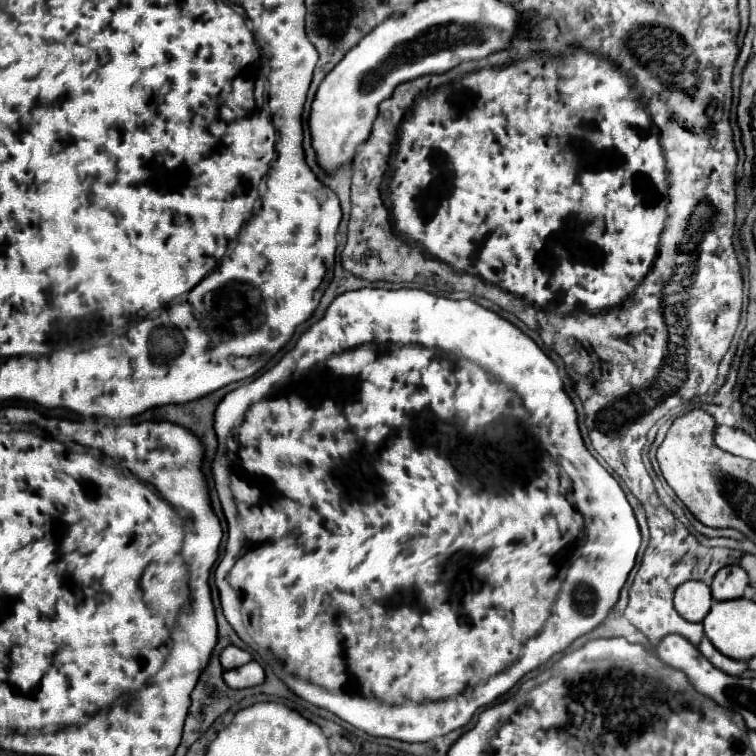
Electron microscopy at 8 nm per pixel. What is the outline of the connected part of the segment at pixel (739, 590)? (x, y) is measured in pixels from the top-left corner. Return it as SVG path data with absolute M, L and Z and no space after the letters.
M737 564L737 566L725 566L715 574L711 582L711 592L715 600L733 600L733 598L743 598L747 586L749 586L749 576Z

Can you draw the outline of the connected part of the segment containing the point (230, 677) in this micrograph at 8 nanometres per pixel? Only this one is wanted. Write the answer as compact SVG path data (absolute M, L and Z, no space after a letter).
M251 660L251 662L247 662L247 664L241 666L241 668L225 670L225 672L223 672L223 680L225 680L225 684L227 684L229 688L241 690L241 688L251 688L251 686L261 684L261 682L265 680L265 672L263 672L263 668L261 668L259 662Z

